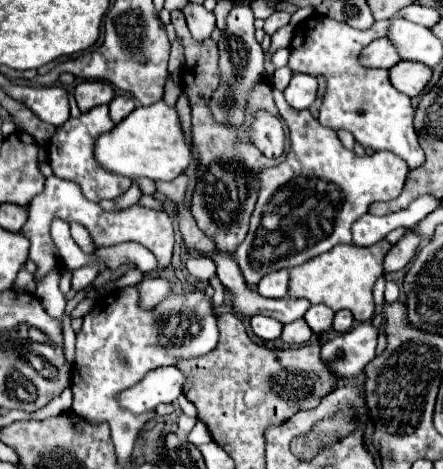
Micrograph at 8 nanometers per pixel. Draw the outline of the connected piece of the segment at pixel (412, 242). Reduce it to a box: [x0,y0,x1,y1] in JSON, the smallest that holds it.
[383,230,419,274]

